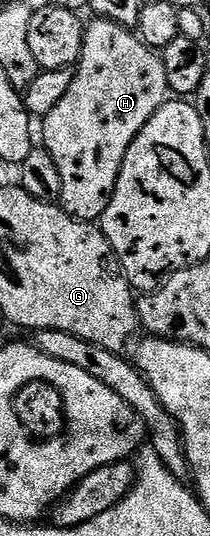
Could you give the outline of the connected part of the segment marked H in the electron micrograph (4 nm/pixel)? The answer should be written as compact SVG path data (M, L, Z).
M93 18L84 28L84 44L82 45L82 53L80 61L76 64L74 70L76 76L70 85L70 90L66 92L66 97L62 97L62 101L58 101L58 105L54 105L54 109L50 109L50 113L43 116L44 123L44 143L43 150L50 153L50 157L54 157L54 165L58 165L58 173L62 177L62 193L58 200L59 206L63 207L64 212L71 215L73 219L83 219L85 221L98 221L106 213L106 205L110 205L110 197L116 188L118 181L118 173L122 169L122 161L126 157L126 149L130 149L130 145L134 141L134 137L142 129L142 125L146 125L146 121L150 121L150 117L154 117L154 113L169 98L168 82L166 81L166 69L164 68L164 60L153 48L148 47L140 40L139 34L135 30L118 25L109 19Z

